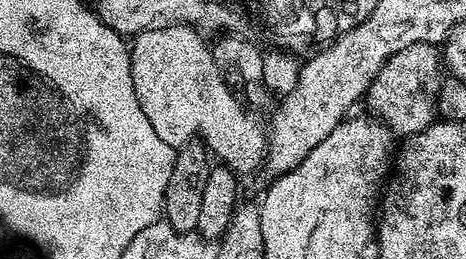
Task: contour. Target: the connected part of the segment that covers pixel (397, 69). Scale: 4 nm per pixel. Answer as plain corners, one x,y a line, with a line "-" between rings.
416,42
389,56
366,92
364,104
381,120
395,137
405,138
435,123
438,91
444,79
444,60
432,44

